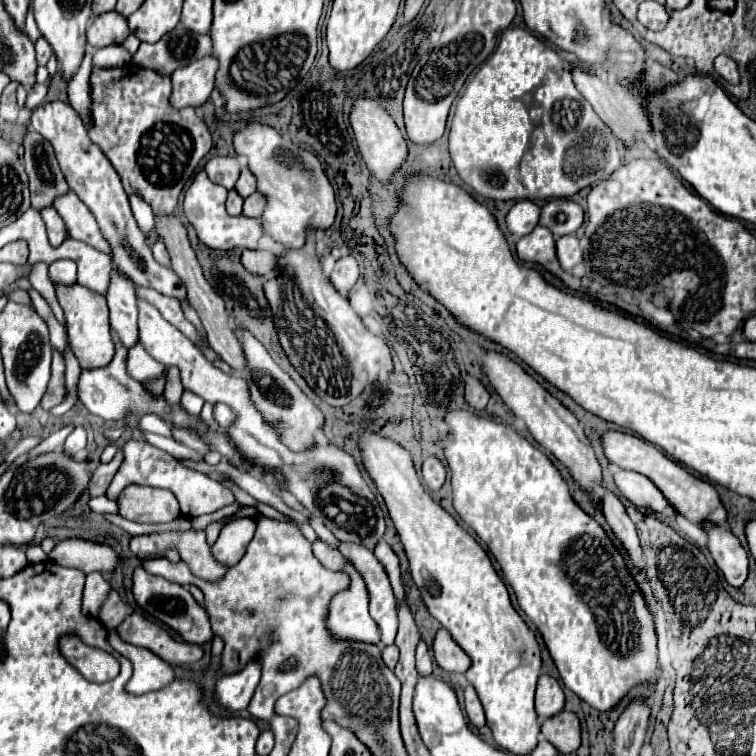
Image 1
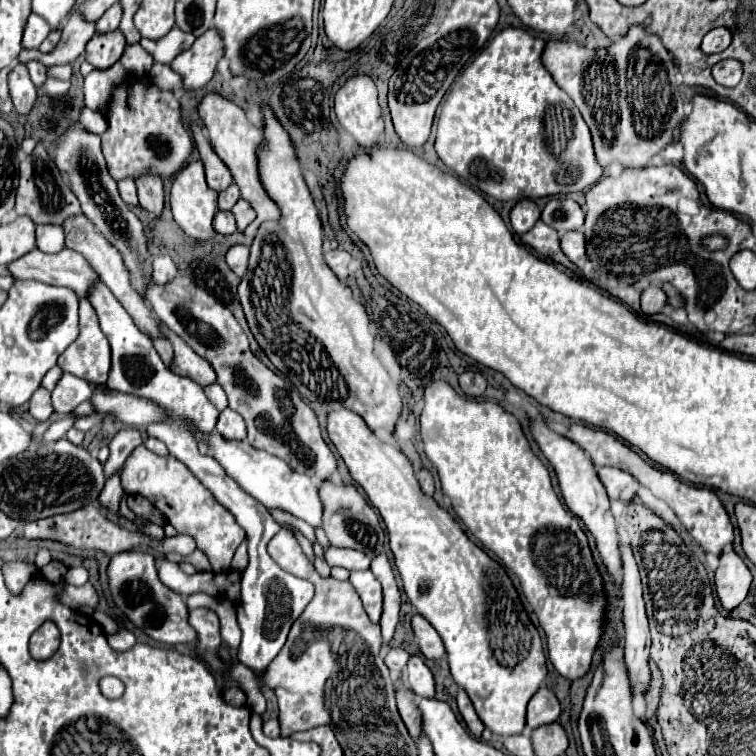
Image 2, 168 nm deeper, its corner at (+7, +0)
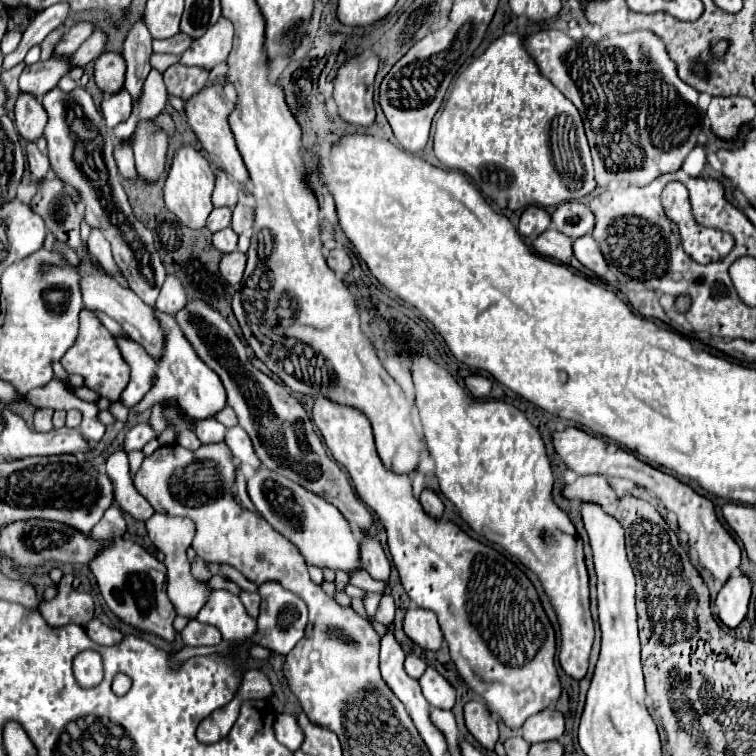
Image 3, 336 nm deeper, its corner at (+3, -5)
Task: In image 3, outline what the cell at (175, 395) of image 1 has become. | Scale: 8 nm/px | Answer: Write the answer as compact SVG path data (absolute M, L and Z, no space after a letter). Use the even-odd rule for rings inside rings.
M91 228L91 234L89 234L89 240L87 240L87 246L89 246L89 252L101 262L101 266L105 266L107 270L113 272L115 280L121 284L121 286L128 287L128 283L125 282L125 278L121 276L113 256L111 256L111 248L109 248L109 242L105 240L105 236L101 236L101 232L97 232L97 228Z

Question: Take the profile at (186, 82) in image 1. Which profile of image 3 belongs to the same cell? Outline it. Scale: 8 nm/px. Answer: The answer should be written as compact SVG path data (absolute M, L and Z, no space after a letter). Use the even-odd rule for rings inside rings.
M221 20L209 28L201 38L193 40L191 48L181 56L181 64L187 66L203 66L203 68L215 68L219 62L225 62L231 50L233 40L233 24L231 20Z

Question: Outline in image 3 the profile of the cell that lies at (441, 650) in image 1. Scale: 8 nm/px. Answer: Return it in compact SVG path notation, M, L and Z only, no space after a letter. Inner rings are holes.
M411 606L403 618L405 634L425 650L439 650L443 642L443 632L439 628L437 616L431 610Z

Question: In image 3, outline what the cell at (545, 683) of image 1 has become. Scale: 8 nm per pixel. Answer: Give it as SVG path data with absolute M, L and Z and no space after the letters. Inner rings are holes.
M543 710L527 718L527 722L521 728L523 738L529 744L559 740L563 736L563 730L565 730L565 720L563 720L563 714L557 710Z

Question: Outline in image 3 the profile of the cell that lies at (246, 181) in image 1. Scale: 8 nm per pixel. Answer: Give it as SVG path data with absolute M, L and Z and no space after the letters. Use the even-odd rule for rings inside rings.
M215 208L211 214L209 214L209 220L207 220L207 228L211 232L219 232L223 228L227 228L231 224L231 210L229 208Z

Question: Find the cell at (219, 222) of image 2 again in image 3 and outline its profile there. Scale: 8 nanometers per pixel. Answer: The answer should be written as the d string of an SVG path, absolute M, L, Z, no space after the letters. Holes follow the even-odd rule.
M225 228L217 234L213 234L213 246L223 252L223 254L229 254L237 248L237 234L231 230L231 228Z

